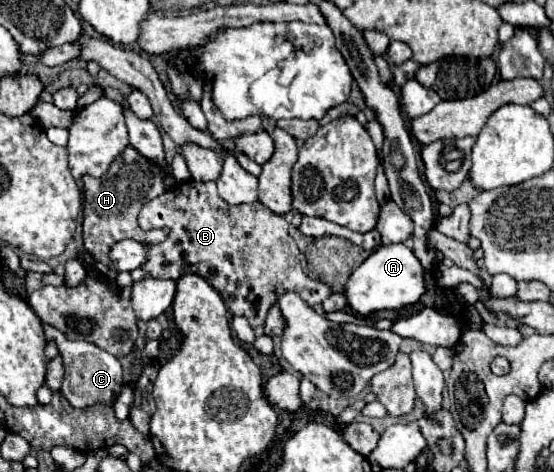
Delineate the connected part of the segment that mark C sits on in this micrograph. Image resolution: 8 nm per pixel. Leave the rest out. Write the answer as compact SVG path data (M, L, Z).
M46 323L42 325L44 335L48 341L54 341L58 347L58 353L62 357L64 363L64 379L62 379L62 395L68 399L68 403L76 409L84 409L96 403L108 405L112 401L116 401L116 397L122 391L124 385L124 373L122 373L122 365L120 361L110 355L108 351L96 347L94 343L84 343L84 341L68 341L60 331L56 331L54 327L48 327Z

